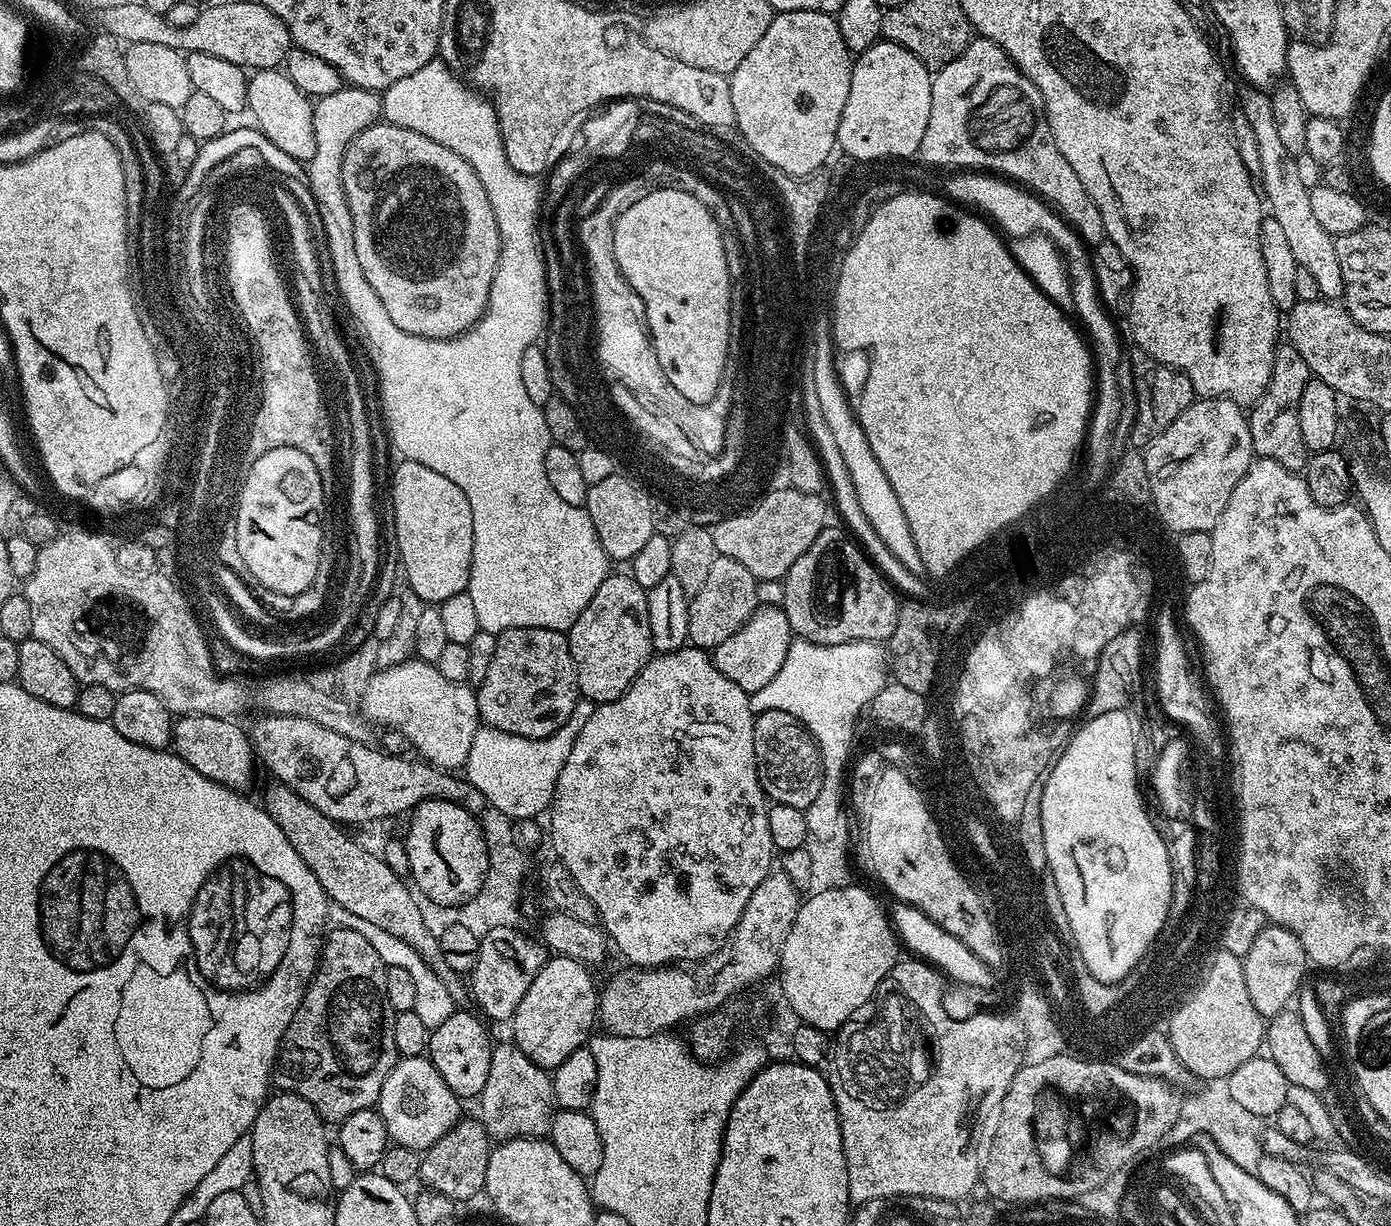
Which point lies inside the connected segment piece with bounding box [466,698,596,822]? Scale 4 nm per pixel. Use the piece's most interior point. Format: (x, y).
(517, 775)

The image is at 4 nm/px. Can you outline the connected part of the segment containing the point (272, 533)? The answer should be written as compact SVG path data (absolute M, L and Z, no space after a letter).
M271 448L266 450L266 454L262 454L262 458L258 458L252 466L250 466L250 479L247 486L242 486L242 502L240 511L238 511L238 522L234 526L236 532L236 552L240 555L240 560L244 563L244 568L261 584L264 588L269 588L272 592L277 592L280 596L293 598L305 591L315 580L319 568L322 565L320 559L320 547L326 544L326 532L324 536L324 528L320 525L320 515L326 512L324 502L324 491L322 490L322 482L318 470L314 466L314 462L310 462L310 458L306 458L306 454L302 454L302 450L294 450L293 448Z

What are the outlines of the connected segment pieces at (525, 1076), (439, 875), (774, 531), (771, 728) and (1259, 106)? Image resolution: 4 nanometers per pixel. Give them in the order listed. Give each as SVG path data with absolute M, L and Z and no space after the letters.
M514 1042L497 1043L492 1049L490 1074L478 1097L478 1119L493 1141L534 1140L551 1133L552 1117L558 1111L549 1069L540 1068Z
M454 800L422 801L410 813L412 821L408 824L408 836L406 835L411 883L417 889L420 887L434 903L441 904L444 908L455 909L474 898L474 894L482 890L482 882L488 873L488 842L484 838L484 828L462 805L463 803Z
M794 489L793 492L784 496L772 495L771 499L764 501L764 504L760 505L756 512L751 512L751 515L730 517L718 521L717 524L711 526L717 553L726 558L734 558L734 562L742 562L742 566L746 566L746 570L750 570L750 574L754 574L757 582L764 580L783 581L790 566L794 566L794 562L798 562L798 558L802 558L802 554L806 554L806 550L810 550L814 538L818 538L820 531L829 523L828 508L824 505L823 498L824 496L820 494L816 495L806 493L802 489Z
M766 710L757 712L754 716L754 758L760 785L765 797L772 804L794 806L805 810L818 798L818 790L822 790L824 781L824 762L820 759L820 747L816 740L804 729L804 723L794 714L786 714L786 710Z
M1244 86L1240 92L1238 108L1244 112L1250 122L1250 130L1254 130L1254 138L1258 142L1258 160L1260 162L1258 184L1262 189L1267 211L1274 218L1274 222L1281 224L1294 258L1299 262L1301 268L1312 274L1314 281L1318 282L1321 297L1343 297L1342 266L1338 266L1335 239L1326 230L1322 230L1322 225L1318 223L1316 215L1310 207L1309 188L1300 180L1296 157L1290 154L1290 150L1286 150L1281 136L1278 135L1278 122L1274 122L1271 95L1255 86Z

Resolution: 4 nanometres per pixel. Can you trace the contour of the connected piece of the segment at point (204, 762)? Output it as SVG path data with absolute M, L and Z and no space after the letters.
M194 714L181 716L172 725L172 743L176 755L194 766L198 774L218 782L224 788L248 790L252 775L258 769L258 761L249 733L235 724L236 720L222 716Z

